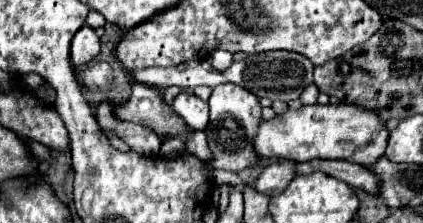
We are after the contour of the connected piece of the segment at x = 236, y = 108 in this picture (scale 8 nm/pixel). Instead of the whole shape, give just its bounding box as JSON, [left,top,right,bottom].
[206,84,262,172]

